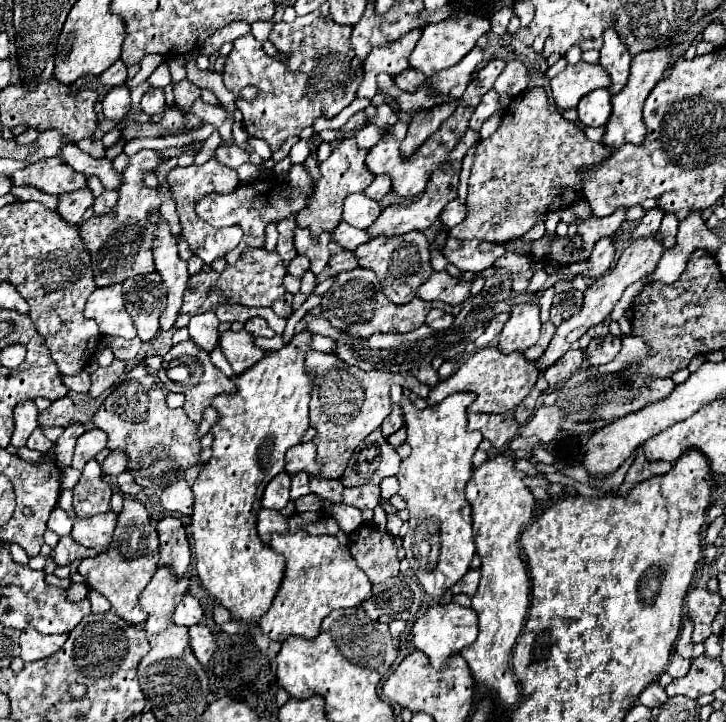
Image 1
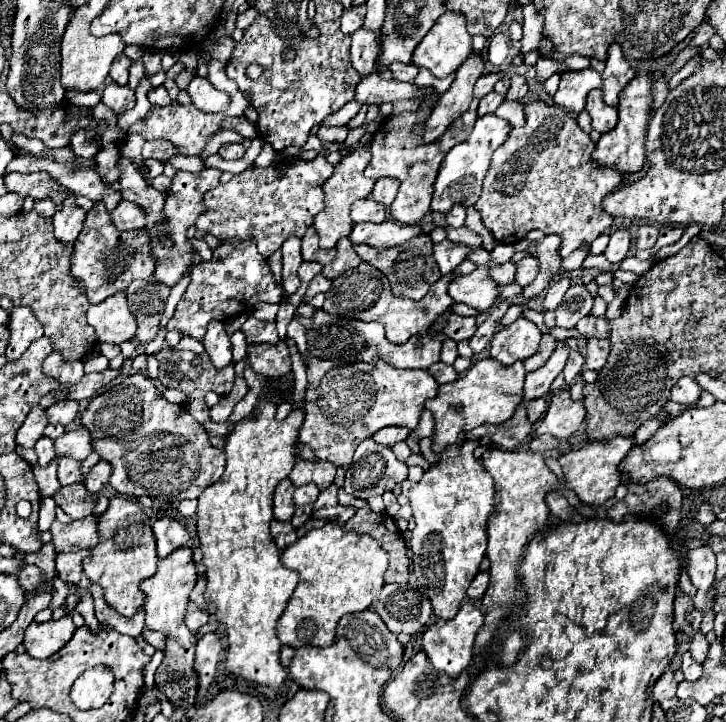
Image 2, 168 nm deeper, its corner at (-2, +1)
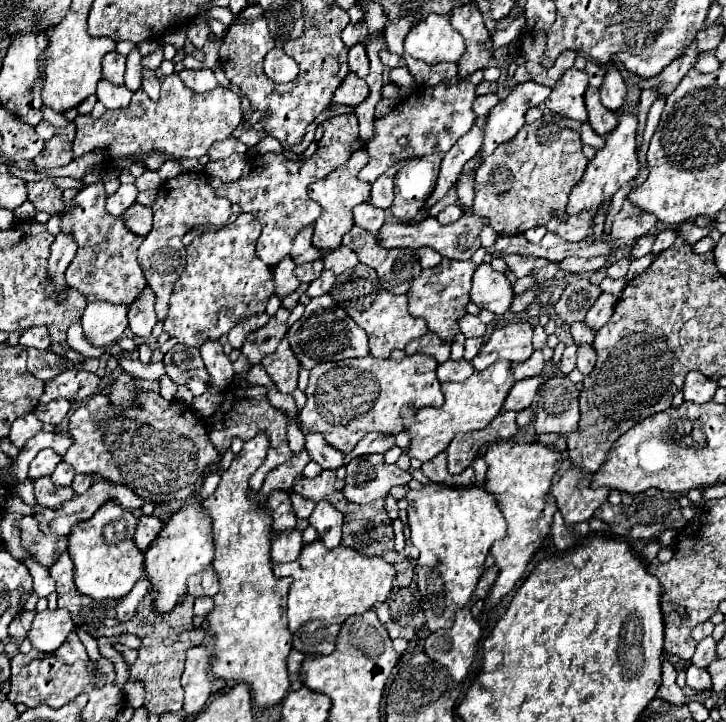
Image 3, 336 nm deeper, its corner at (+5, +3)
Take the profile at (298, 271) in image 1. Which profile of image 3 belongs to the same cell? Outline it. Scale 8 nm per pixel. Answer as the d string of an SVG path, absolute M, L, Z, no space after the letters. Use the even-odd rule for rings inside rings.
M314 260L314 262L304 262L304 264L296 266L294 274L296 274L296 278L298 278L300 282L312 282L312 280L316 280L316 278L320 276L322 268L324 268L324 266L322 266L322 260Z

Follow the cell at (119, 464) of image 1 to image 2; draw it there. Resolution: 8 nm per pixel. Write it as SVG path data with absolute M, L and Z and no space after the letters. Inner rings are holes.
M101 460L91 468L91 472L85 476L83 484L91 494L97 494L109 482L109 476L111 476L111 466L107 466L107 462Z

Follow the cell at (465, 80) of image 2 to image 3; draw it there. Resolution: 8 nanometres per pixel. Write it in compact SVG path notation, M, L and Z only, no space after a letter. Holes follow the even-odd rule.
M456 4L452 16L452 26L466 42L466 52L458 62L458 78L464 80L476 70L488 66L492 58L492 38L484 26L482 12L468 4Z

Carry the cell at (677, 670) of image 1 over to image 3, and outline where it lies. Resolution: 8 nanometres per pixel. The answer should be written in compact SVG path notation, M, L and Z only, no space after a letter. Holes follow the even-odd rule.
M690 664L686 668L686 684L692 688L692 690L702 690L706 686L710 686L710 674L706 670L700 670L696 668L694 664Z

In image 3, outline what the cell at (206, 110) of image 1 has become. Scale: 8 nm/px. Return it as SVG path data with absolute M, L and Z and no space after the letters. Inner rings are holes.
M184 68L178 76L180 76L180 80L182 80L192 92L196 92L196 94L206 94L206 92L210 92L212 88L218 86L214 72L208 70L208 68L202 68L202 70L186 70L186 68Z

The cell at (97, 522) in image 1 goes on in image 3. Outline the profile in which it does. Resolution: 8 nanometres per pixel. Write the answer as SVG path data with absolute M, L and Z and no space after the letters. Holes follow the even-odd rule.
M24 516L20 520L20 532L22 532L22 544L26 550L30 550L36 560L50 568L58 554L66 550L66 536L56 536L52 532L42 532L40 522L34 516Z

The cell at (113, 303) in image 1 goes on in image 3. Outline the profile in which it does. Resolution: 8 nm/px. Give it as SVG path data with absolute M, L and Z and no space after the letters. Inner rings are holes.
M90 302L82 314L84 336L90 340L92 346L112 344L128 326L126 312L128 308L124 304Z

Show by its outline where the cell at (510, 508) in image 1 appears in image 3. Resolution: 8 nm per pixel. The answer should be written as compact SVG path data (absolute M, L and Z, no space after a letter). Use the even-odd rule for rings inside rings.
M496 442L484 454L488 464L486 484L502 510L508 532L502 540L496 540L490 548L490 554L498 566L498 578L486 596L484 608L494 608L508 592L512 592L514 584L522 578L532 554L540 548L544 536L550 530L552 514L556 510L556 502L548 498L548 490L552 486L552 476L560 468L562 454L558 450L550 450L538 442L532 444L518 444L518 442Z

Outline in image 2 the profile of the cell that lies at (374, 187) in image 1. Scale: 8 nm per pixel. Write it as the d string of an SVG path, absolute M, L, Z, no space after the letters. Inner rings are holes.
M379 178L375 182L371 198L383 206L391 206L391 202L397 196L397 188L399 188L399 182L395 178Z

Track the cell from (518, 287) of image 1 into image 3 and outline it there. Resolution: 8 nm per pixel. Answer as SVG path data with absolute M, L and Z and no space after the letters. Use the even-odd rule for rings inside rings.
M476 214L472 216L462 216L458 222L454 224L448 224L448 226L440 226L436 218L428 216L426 220L418 222L418 224L398 224L398 222L386 222L382 228L380 228L380 234L376 238L376 242L382 246L382 248L420 248L420 246L432 246L434 250L438 250L444 258L452 258L452 260L470 260L470 256L476 252L478 248L478 234L480 234L480 228L486 224L488 220L486 218L480 218Z

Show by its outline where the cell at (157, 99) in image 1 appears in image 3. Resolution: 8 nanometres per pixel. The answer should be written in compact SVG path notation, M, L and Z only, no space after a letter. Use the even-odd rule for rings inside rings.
M142 70L142 90L156 102L160 98L160 82L154 76L154 72Z

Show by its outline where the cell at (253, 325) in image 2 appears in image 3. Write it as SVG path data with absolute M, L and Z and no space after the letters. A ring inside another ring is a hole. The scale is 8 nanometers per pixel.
M280 308L266 326L254 330L248 334L246 342L242 344L242 354L248 358L250 364L258 364L268 352L274 352L276 346L280 344L280 340L286 334L286 320L288 320L290 312Z

